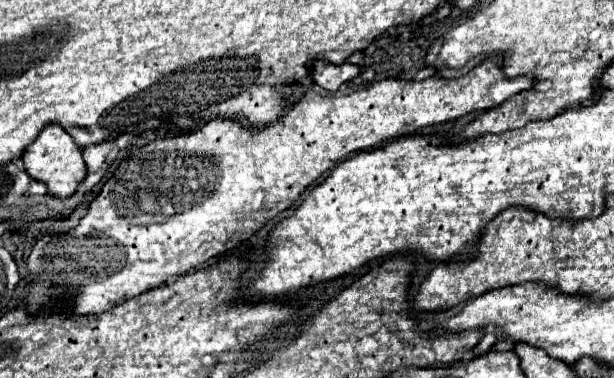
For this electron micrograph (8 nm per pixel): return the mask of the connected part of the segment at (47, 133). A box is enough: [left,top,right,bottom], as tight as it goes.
[22,124,86,198]

